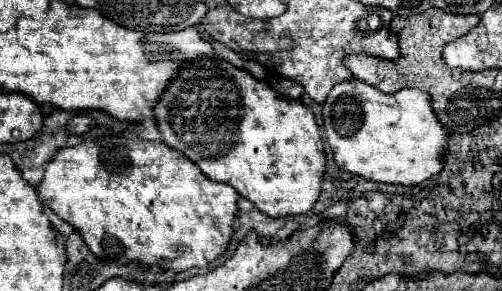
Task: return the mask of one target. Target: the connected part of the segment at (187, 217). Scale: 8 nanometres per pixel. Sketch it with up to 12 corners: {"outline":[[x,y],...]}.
{"outline":[[164,142],[58,150],[38,196],[92,254],[176,272],[230,242],[232,186]]}

